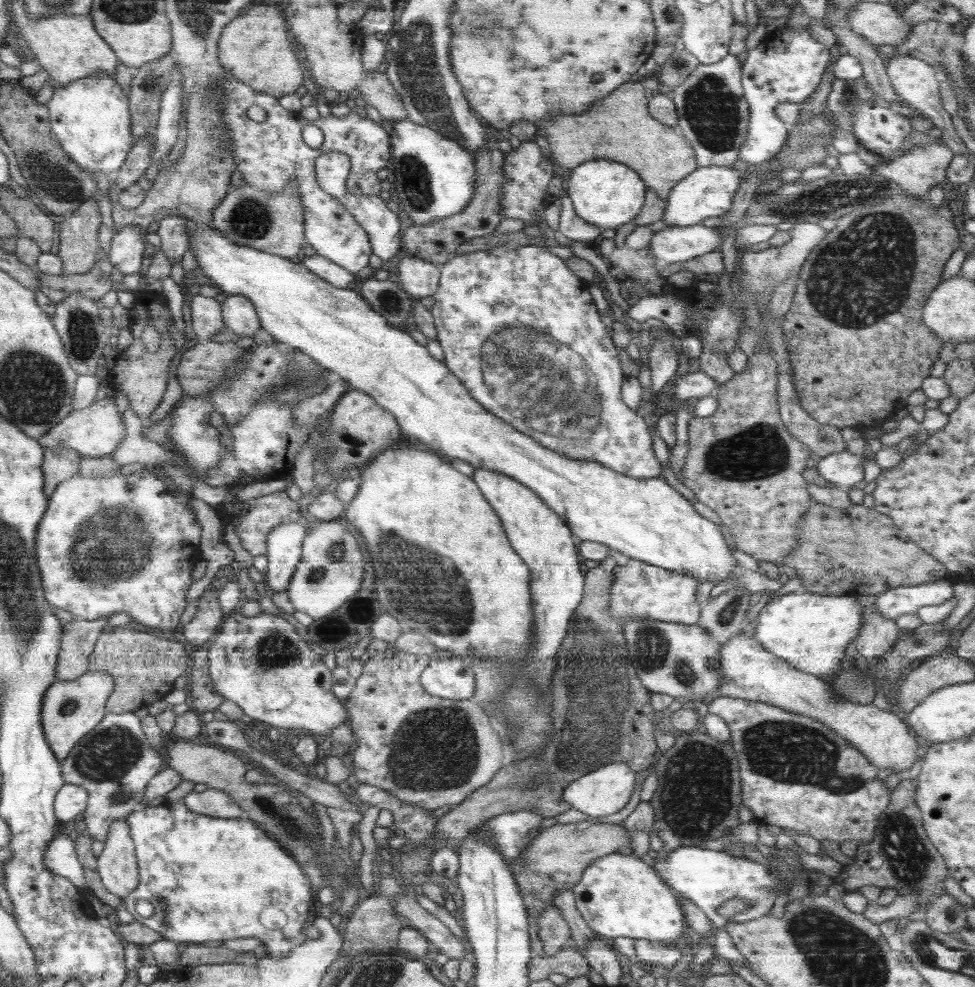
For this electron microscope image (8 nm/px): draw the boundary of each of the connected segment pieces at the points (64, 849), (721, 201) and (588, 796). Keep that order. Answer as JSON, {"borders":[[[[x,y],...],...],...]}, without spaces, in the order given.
{"borders":[[[[67,835],[55,836],[44,854],[43,863],[54,874],[67,878],[74,886],[86,888],[84,870],[75,851],[74,841]]],[[[698,167],[695,172],[675,184],[667,196],[662,222],[666,222],[668,227],[684,227],[702,223],[705,218],[726,214],[733,205],[734,195],[742,180],[740,173],[732,167]]],[[[625,762],[605,764],[581,776],[563,793],[572,808],[592,817],[608,816],[622,810],[635,789],[635,772]]]]}

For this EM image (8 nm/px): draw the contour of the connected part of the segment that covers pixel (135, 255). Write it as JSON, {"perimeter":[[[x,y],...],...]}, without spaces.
{"perimeter":[[[139,224],[125,226],[116,232],[111,240],[107,258],[124,275],[138,273],[138,268],[142,264],[144,242],[138,227],[141,226]]]}

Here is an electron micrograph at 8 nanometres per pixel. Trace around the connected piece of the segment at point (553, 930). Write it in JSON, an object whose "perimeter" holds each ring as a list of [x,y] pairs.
{"perimeter":[[[554,905],[546,906],[544,912],[539,916],[537,922],[539,926],[539,937],[543,944],[543,949],[548,956],[560,952],[570,941],[571,928],[567,920],[564,920],[558,907]]]}

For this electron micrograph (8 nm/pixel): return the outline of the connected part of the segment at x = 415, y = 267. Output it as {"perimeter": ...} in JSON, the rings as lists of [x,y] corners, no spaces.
{"perimeter":[[[402,257],[396,266],[398,285],[415,301],[433,296],[439,285],[441,267],[438,263],[416,257]]]}

